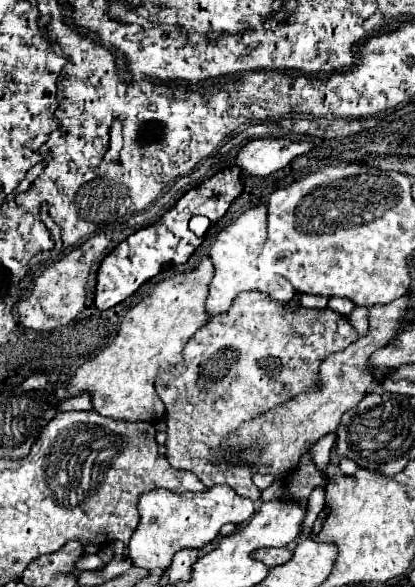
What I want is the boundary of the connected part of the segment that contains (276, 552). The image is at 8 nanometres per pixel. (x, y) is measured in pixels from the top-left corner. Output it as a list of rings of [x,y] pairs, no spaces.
[[[269,547],[269,549],[259,549],[255,559],[263,561],[267,567],[275,567],[275,565],[283,565],[291,559],[291,551],[287,547]]]

